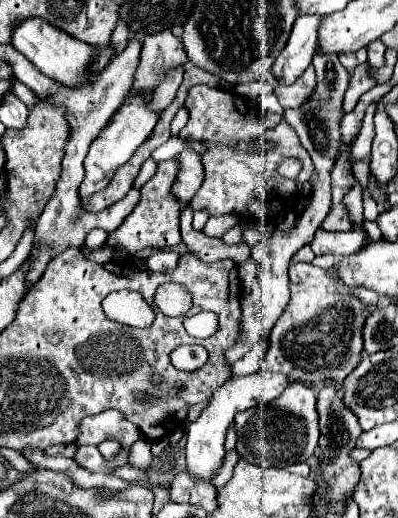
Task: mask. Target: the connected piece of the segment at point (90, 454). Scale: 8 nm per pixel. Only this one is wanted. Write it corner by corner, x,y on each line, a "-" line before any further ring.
78,445
74,453
74,461
82,465
86,471
104,473
104,475
116,471
118,467
128,465
128,457
130,457
130,447
122,447
114,459
104,459
94,445

